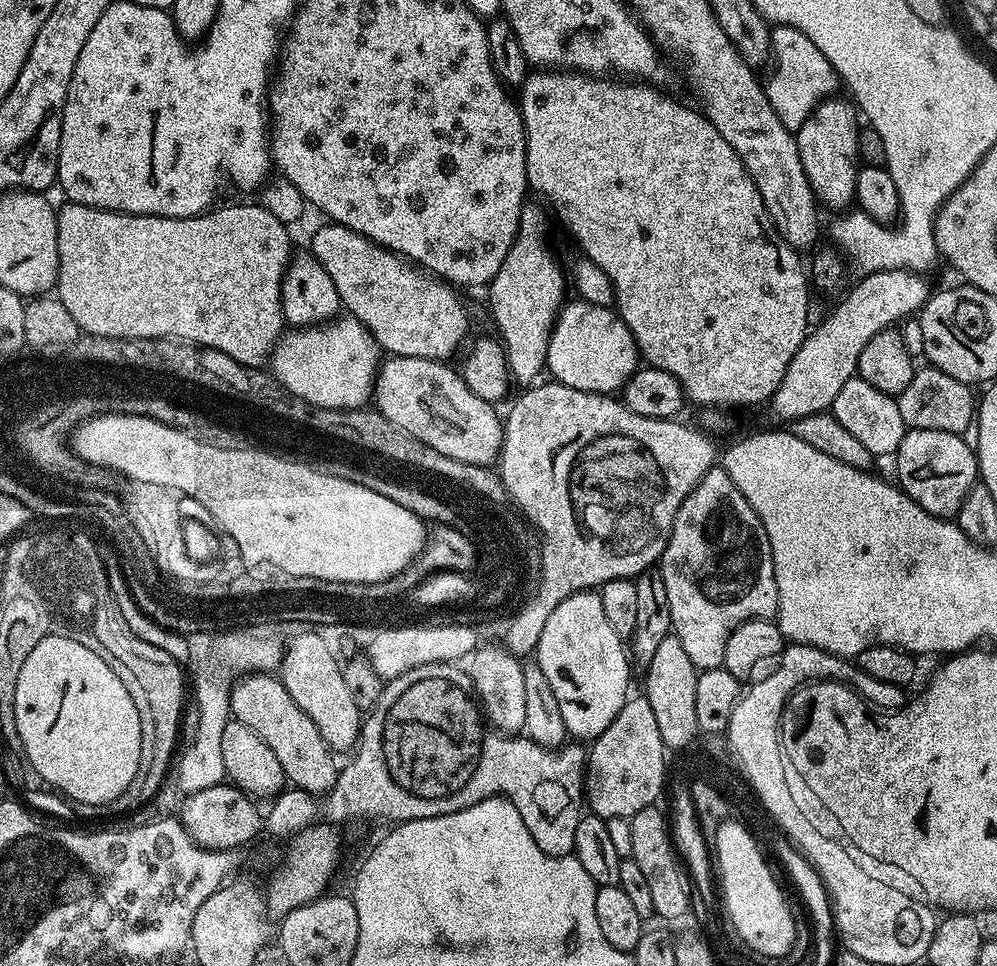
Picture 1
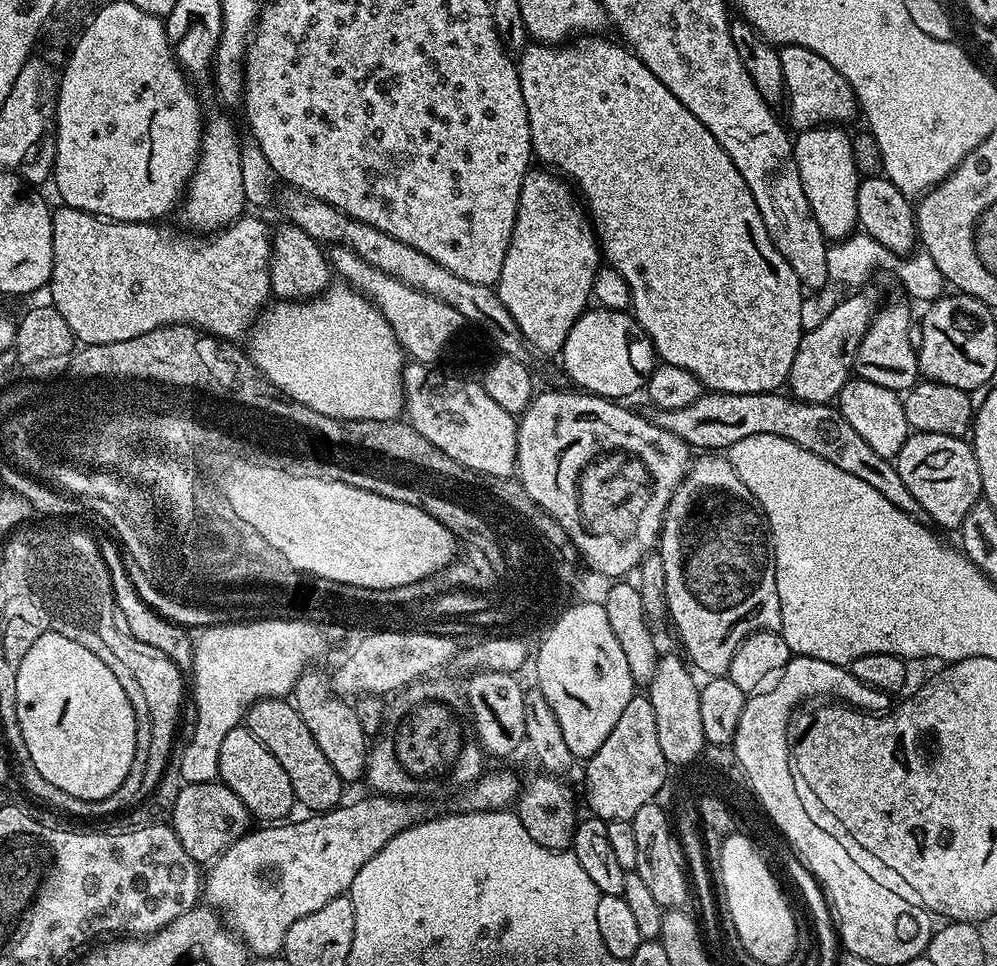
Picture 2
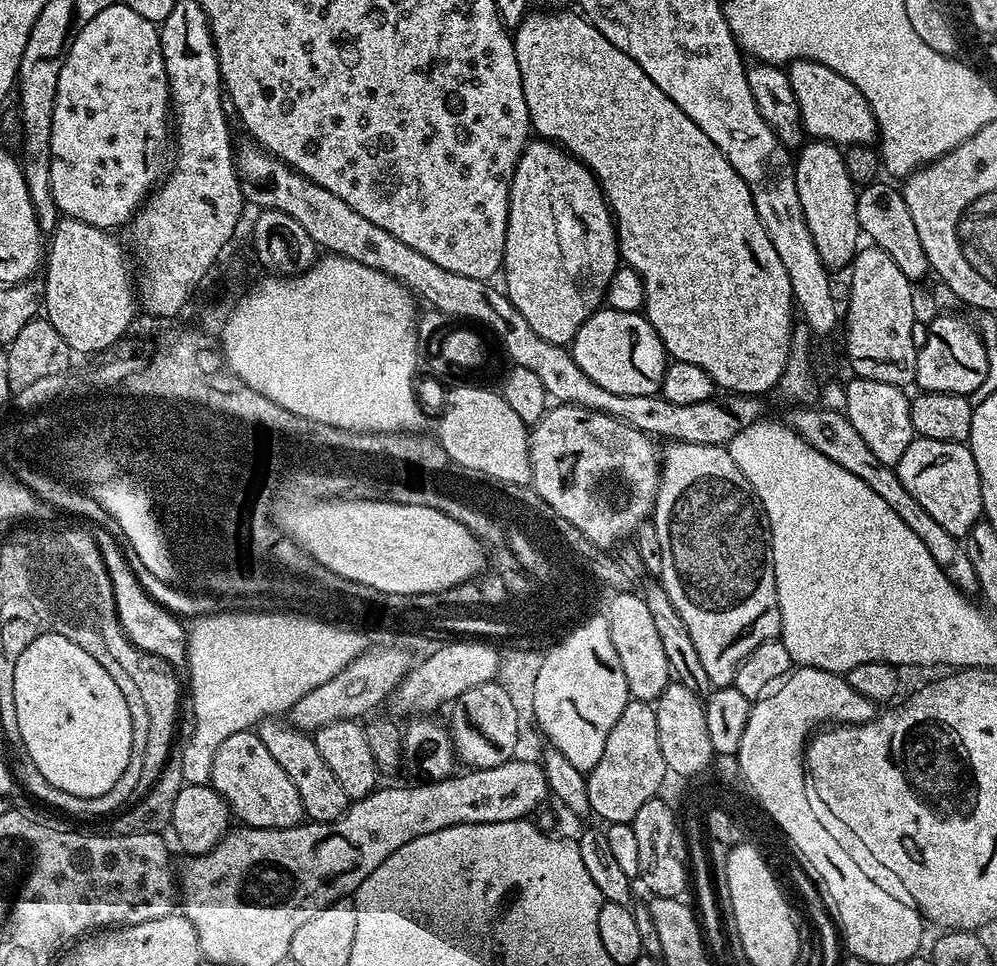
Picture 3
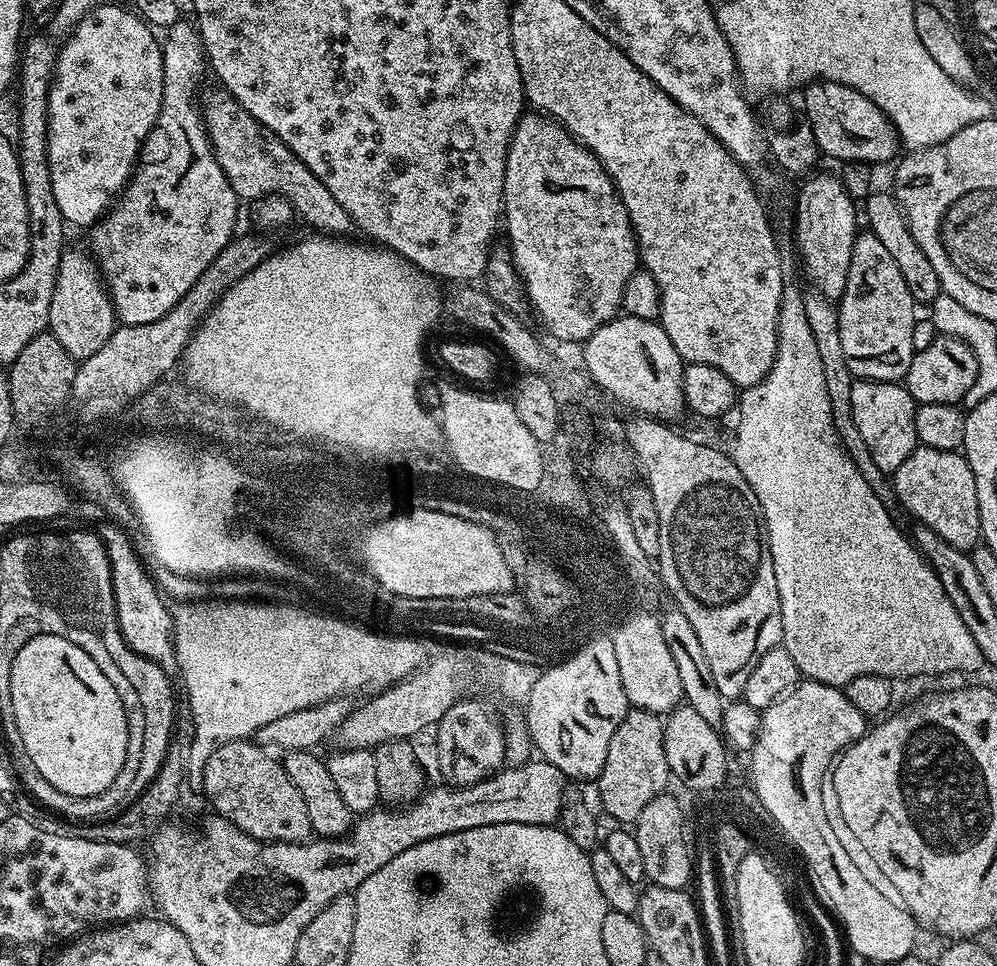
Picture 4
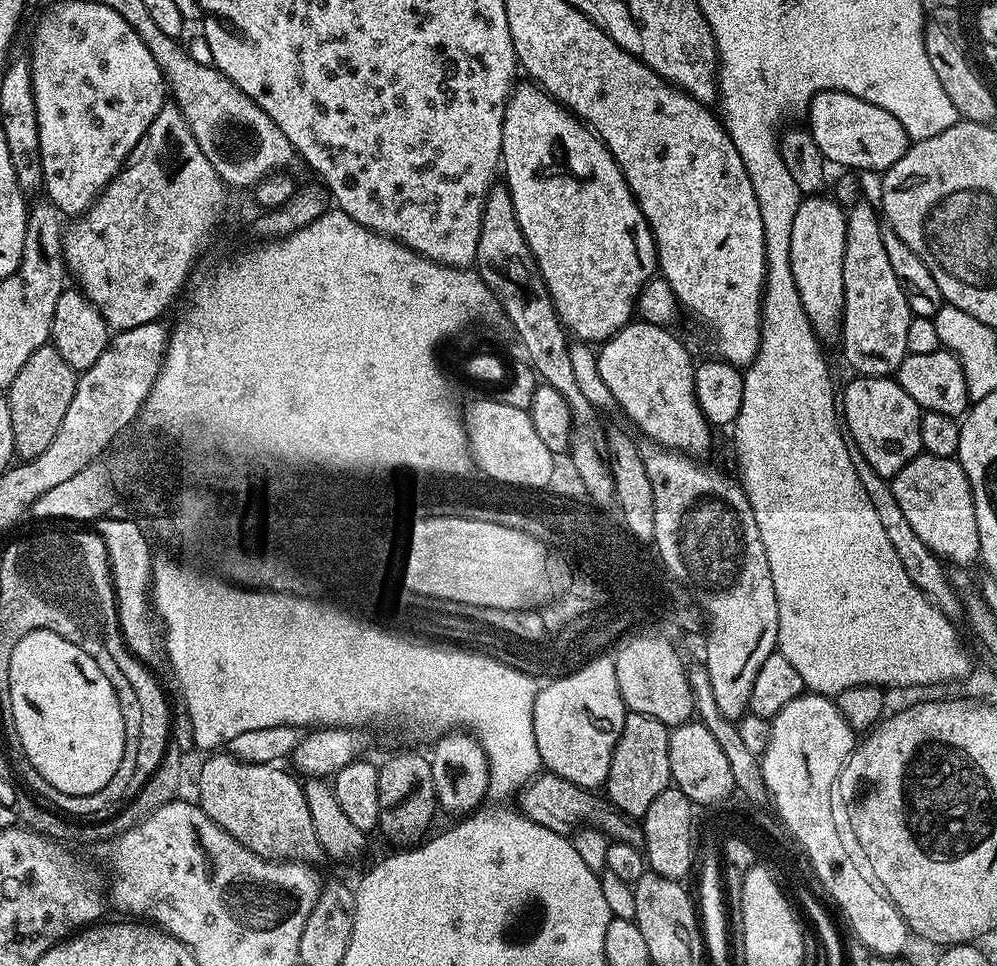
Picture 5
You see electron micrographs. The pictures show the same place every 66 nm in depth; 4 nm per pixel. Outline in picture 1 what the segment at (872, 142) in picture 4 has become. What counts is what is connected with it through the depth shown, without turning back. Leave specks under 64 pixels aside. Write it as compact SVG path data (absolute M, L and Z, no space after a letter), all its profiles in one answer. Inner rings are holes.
M785 24L772 28L772 56L772 73L766 79L764 93L766 98L770 98L770 106L774 106L774 114L778 114L782 126L786 126L786 130L794 134L802 126L802 122L810 118L812 111L823 100L829 99L836 87L841 87L842 81L836 75L834 66L830 66L826 54L822 54L822 50L818 50L818 46L814 46L814 42L806 38L806 34Z

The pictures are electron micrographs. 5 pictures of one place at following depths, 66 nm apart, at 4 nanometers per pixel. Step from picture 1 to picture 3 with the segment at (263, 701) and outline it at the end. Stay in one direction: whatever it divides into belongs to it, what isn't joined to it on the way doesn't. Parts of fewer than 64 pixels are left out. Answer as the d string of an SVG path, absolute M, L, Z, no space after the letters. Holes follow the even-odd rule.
M280 718L261 720L258 725L258 734L262 742L266 742L266 750L274 754L278 766L282 766L286 774L290 774L290 782L294 782L298 790L298 798L302 798L305 817L312 822L337 820L348 808L350 799L318 752L318 746L315 745L313 737L304 732L297 732Z

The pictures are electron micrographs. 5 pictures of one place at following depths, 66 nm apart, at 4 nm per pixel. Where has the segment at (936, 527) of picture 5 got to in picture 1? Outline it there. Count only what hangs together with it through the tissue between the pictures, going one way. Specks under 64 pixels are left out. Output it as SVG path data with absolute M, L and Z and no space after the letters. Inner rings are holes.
M909 428L905 431L898 450L894 453L896 476L899 487L922 510L935 516L955 517L962 506L962 498L972 489L978 480L978 465L973 445L964 441L963 435L946 430L918 430Z

